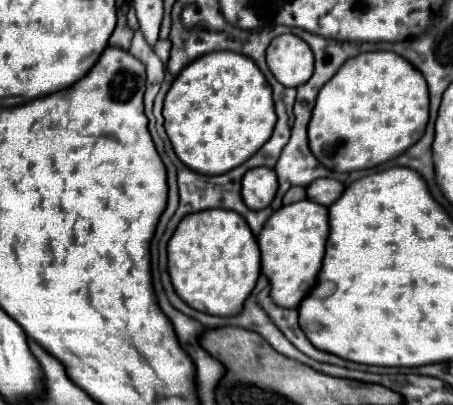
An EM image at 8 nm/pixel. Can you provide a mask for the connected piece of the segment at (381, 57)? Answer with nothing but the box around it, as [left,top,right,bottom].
[308,51,428,171]

